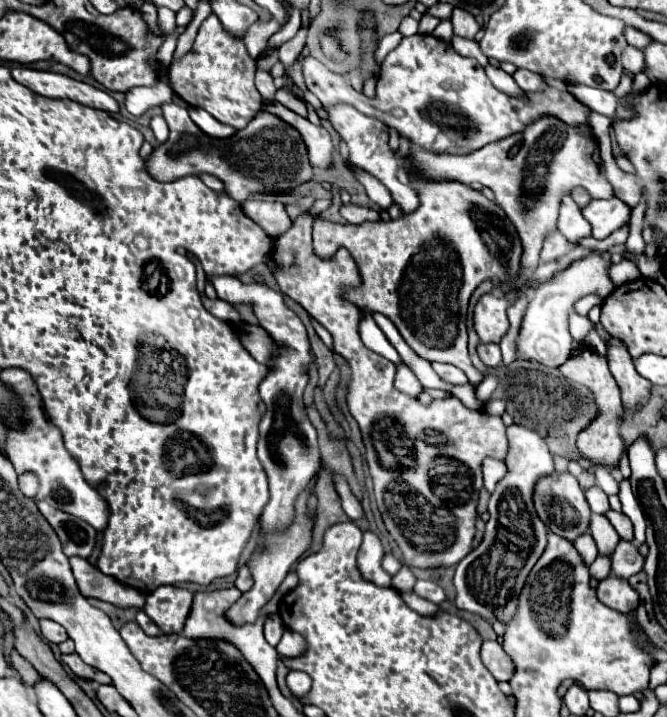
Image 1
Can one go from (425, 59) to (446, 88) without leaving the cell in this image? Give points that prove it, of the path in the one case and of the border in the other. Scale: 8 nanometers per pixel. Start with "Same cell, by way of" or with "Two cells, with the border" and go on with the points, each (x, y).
Same cell, by way of (442, 72)

